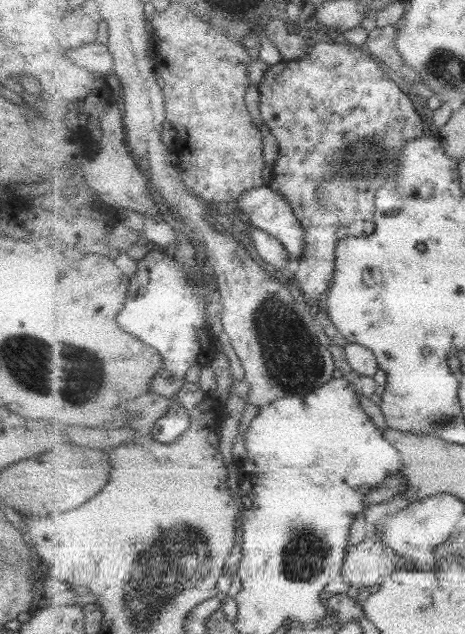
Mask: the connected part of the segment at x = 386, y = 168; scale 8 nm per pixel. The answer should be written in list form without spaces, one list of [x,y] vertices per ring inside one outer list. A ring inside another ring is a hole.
[[[340,40],[311,44],[306,52],[308,52],[308,55],[302,59],[283,60],[279,64],[271,65],[258,87],[263,122],[271,127],[272,133],[280,143],[280,155],[273,166],[275,168],[275,178],[271,179],[270,187],[277,190],[291,203],[293,212],[296,212],[301,226],[304,226],[306,247],[302,257],[298,260],[298,270],[295,273],[295,278],[298,294],[314,304],[323,294],[327,294],[336,276],[336,250],[339,241],[347,237],[365,236],[376,229],[374,214],[376,213],[378,191],[397,173],[406,142],[415,140],[425,133],[423,132],[423,118],[413,106],[413,101],[409,100],[405,87],[391,71],[383,67],[382,63],[378,64],[380,61],[376,58],[371,59],[369,54],[365,52],[364,47],[347,44],[345,41]]]

